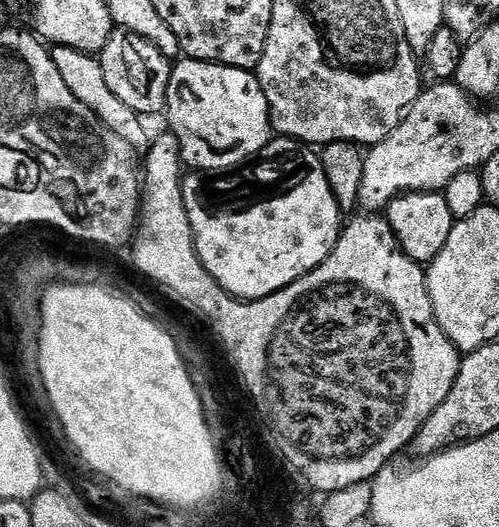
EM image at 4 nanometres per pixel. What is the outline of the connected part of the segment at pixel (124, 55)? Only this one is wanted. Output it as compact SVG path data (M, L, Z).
M116 30L111 33L109 42L98 53L97 59L101 70L105 74L105 82L109 82L109 90L125 102L140 117L155 116L167 107L167 87L171 77L172 61L157 50L145 38L141 38L132 32Z

